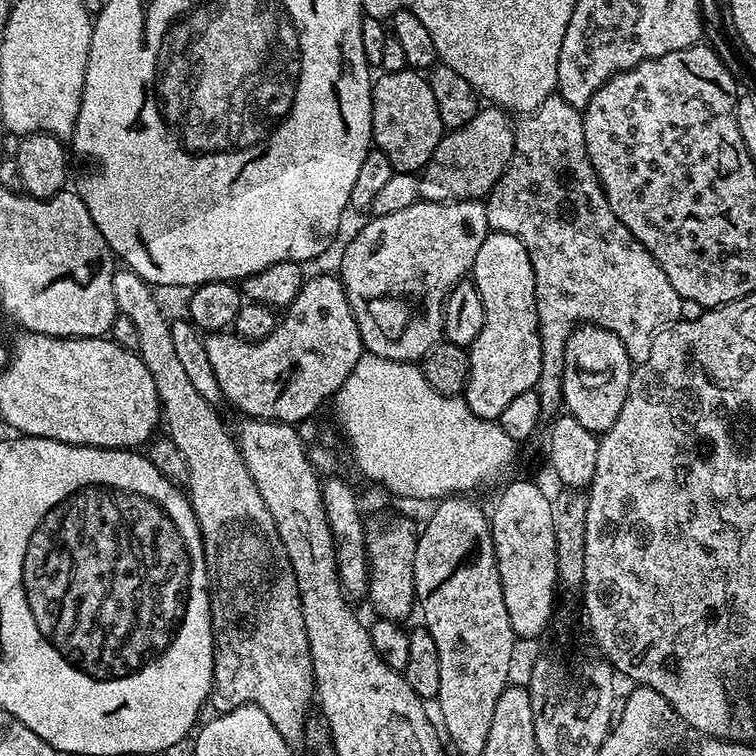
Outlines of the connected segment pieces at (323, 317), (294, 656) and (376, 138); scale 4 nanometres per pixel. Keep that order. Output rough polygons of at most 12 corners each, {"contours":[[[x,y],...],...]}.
{"contours":[[[339,275],[276,329],[203,337],[225,401],[299,425],[365,355]],[[117,270],[210,564],[210,703],[309,731],[302,598],[153,285]],[[427,75],[372,81],[372,143],[419,173],[446,131]]]}

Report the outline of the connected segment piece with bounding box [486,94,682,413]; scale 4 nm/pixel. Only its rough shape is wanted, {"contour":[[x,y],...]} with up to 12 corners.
{"contour":[[553,94],[515,125],[486,197],[530,254],[540,407],[564,394],[575,328],[633,365],[682,300],[618,222],[581,109]]}

